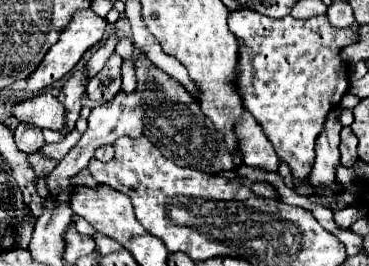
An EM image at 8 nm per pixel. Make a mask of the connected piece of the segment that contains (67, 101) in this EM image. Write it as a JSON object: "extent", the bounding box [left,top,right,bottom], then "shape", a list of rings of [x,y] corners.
{"extent":[59,69,85,135],"shape":[[[83,69],[77,71],[63,87],[59,101],[65,107],[65,125],[61,129],[61,135],[67,135],[69,131],[75,129],[75,121],[79,119],[79,111],[81,111],[81,97],[85,93],[85,83],[83,81]]]}

